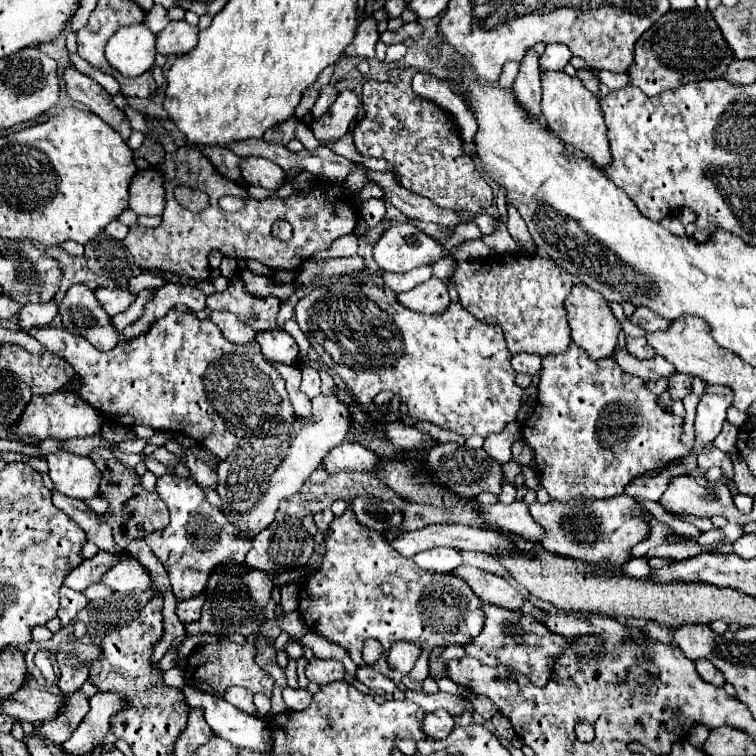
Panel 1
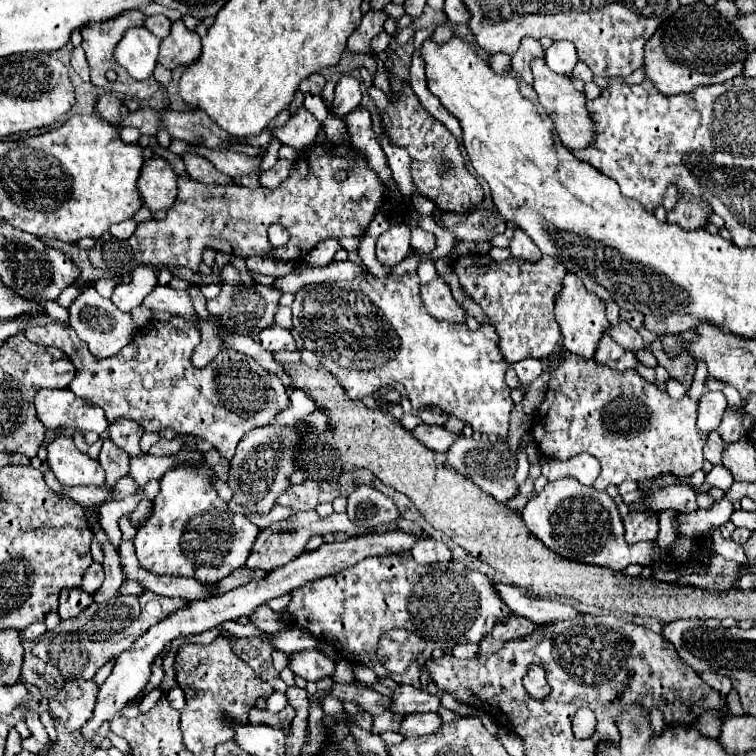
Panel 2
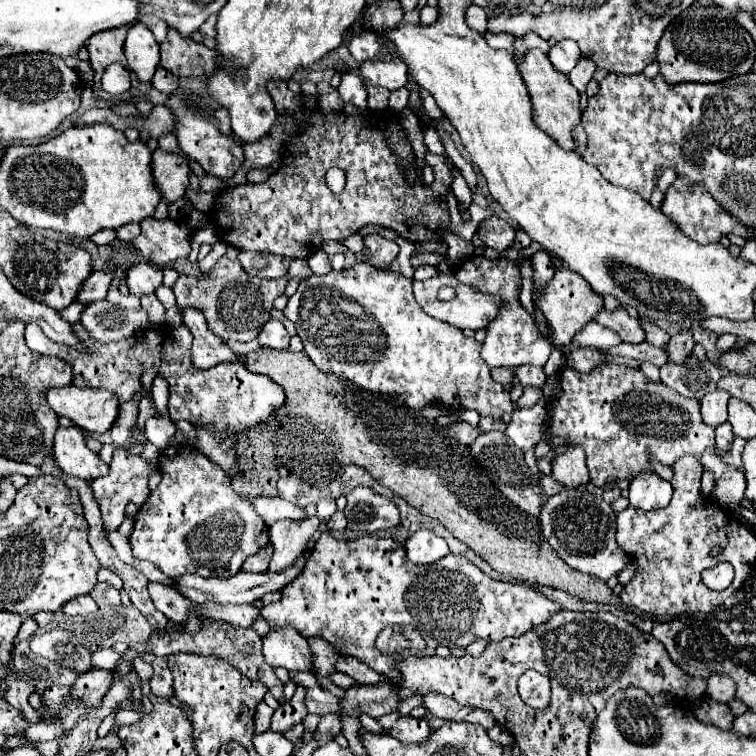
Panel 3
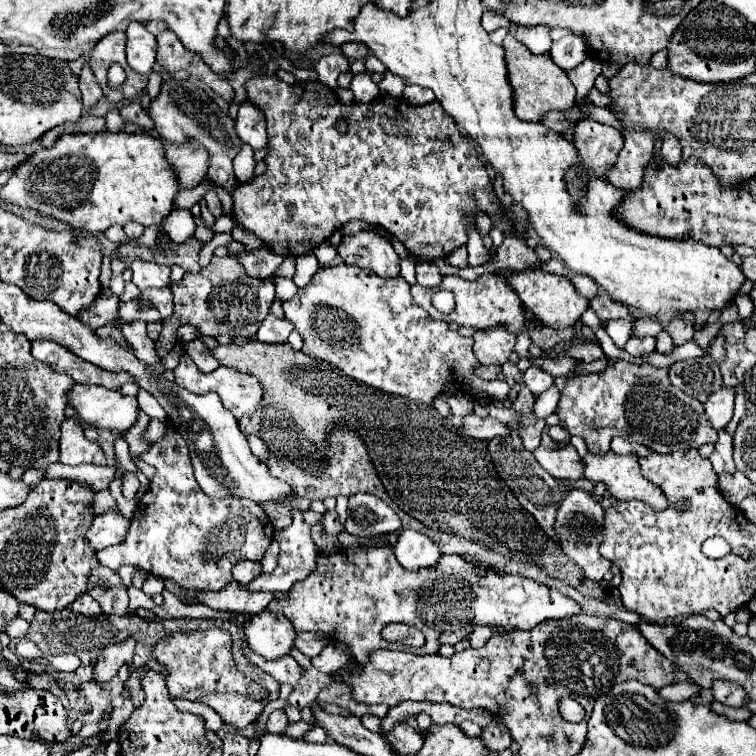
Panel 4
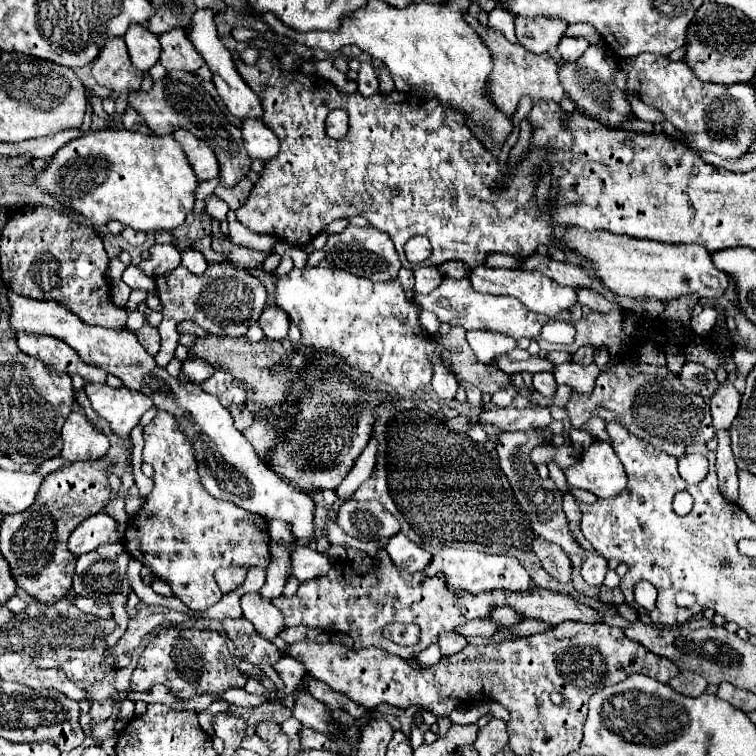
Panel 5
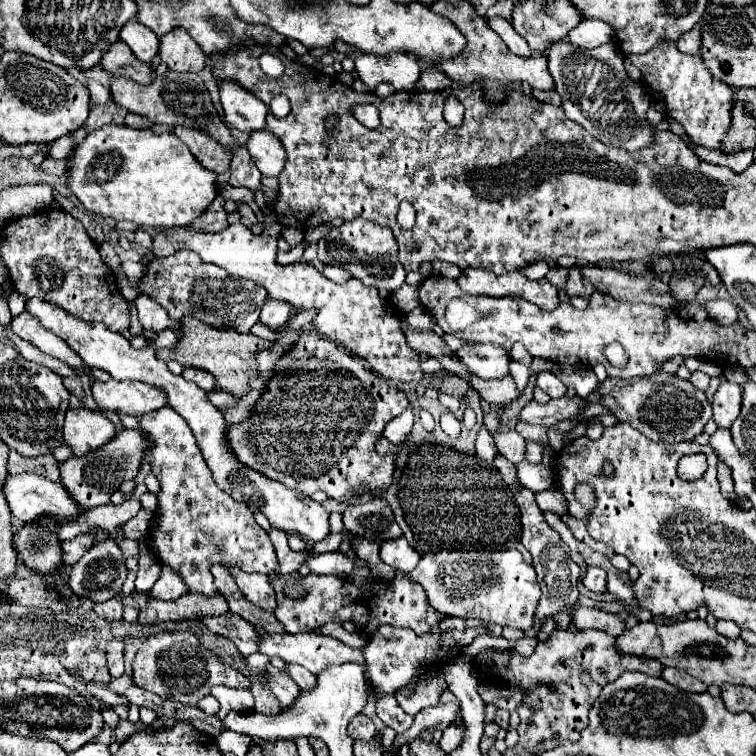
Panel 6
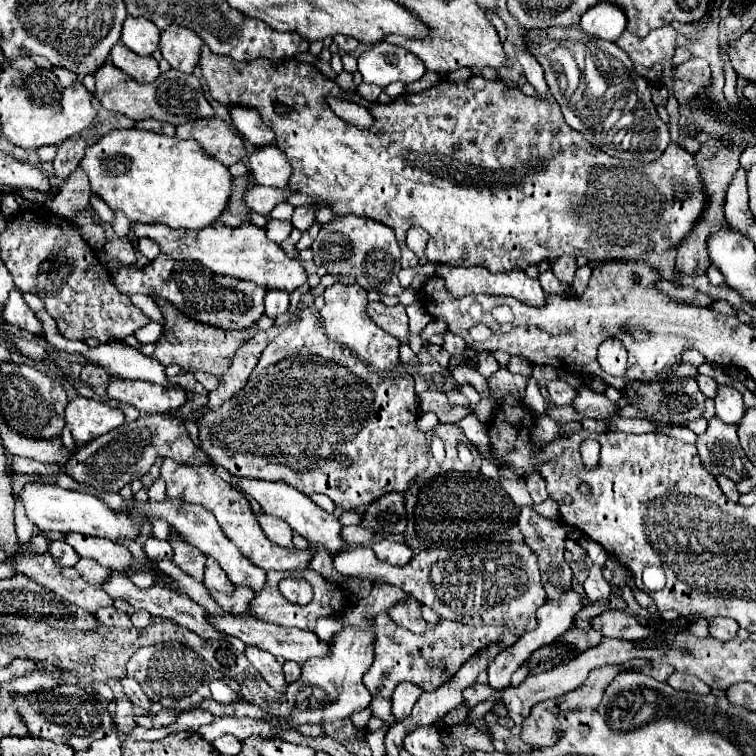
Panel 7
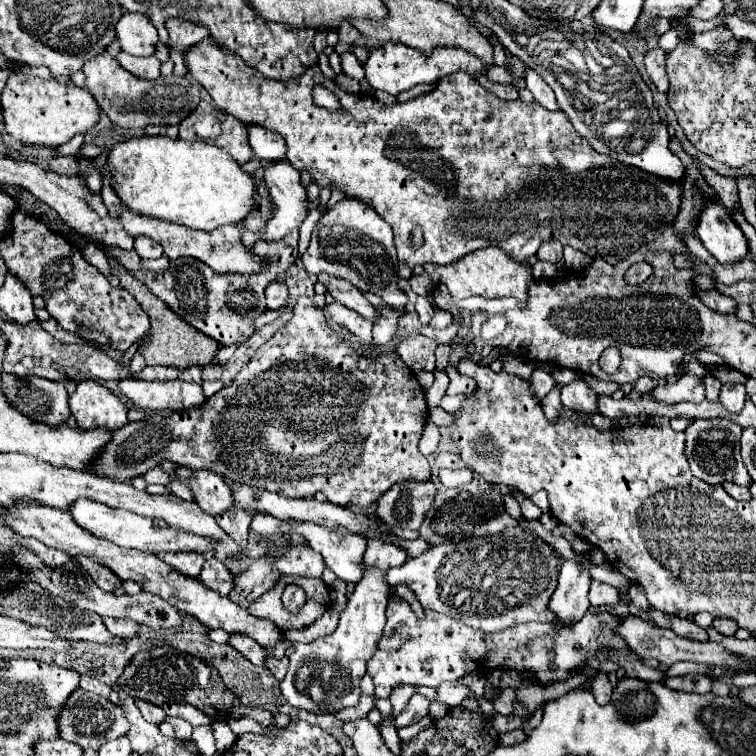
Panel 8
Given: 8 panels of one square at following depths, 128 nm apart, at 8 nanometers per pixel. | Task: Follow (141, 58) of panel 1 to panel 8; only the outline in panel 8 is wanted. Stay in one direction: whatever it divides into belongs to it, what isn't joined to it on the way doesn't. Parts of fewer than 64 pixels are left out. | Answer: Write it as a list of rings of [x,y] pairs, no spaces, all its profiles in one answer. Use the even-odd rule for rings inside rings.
[[[124,12],[116,24],[120,48],[132,56],[152,56],[158,44],[158,32],[144,14]]]

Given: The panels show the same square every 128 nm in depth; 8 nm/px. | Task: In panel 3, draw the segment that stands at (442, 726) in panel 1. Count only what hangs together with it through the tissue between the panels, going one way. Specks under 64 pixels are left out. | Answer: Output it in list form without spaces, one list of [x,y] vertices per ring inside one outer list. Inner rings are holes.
[[[402,716],[392,728],[390,734],[400,742],[424,742],[430,736],[432,728],[424,718]]]

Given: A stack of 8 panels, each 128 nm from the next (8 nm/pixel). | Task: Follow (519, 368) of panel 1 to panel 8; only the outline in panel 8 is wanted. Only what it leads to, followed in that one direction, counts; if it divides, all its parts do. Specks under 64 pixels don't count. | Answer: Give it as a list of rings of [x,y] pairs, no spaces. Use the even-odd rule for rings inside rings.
[[[574,380],[566,386],[562,386],[560,390],[560,398],[562,398],[562,404],[570,410],[576,410],[576,412],[598,412],[596,410],[596,394],[588,388],[588,384],[584,380]]]

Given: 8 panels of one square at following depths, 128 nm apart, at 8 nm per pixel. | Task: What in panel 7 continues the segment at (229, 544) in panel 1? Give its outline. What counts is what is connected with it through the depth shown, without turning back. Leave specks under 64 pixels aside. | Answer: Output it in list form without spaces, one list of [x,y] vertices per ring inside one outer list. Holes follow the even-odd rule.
[[[164,458],[160,466],[160,478],[166,482],[166,496],[172,500],[182,500],[188,504],[198,504],[212,512],[224,530],[224,534],[236,544],[236,548],[258,568],[270,572],[270,570],[304,570],[308,566],[308,560],[312,560],[310,550],[286,550],[276,544],[272,544],[266,534],[262,532],[256,516],[250,510],[250,502],[240,494],[236,488],[232,488],[228,482],[224,482],[212,466],[200,464],[200,466],[188,466],[188,464],[176,464],[170,458]],[[170,528],[168,542],[172,544],[172,550],[174,550],[172,562],[180,570],[184,570],[188,576],[192,576],[194,580],[204,582],[204,564],[206,564],[204,552],[200,552],[192,544],[188,544],[182,536],[178,536],[178,532],[174,532],[174,528]]]

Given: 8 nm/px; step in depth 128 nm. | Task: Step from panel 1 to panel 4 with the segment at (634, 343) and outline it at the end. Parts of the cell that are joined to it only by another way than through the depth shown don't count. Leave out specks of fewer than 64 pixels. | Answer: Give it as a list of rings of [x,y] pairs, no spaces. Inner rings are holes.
[[[600,294],[596,298],[590,300],[590,306],[594,308],[596,316],[606,324],[610,320],[618,320],[618,318],[626,318],[630,316],[630,310],[618,302],[612,302],[608,294]],[[640,316],[640,318],[634,320],[632,336],[634,336],[634,338],[642,338],[642,336],[658,336],[660,330],[662,330],[660,322],[656,322],[654,318],[648,318],[648,316]]]

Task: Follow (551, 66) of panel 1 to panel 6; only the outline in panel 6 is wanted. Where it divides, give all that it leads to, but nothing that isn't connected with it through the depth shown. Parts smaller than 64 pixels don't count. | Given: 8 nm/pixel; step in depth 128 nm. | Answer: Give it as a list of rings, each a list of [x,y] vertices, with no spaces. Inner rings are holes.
[[[582,20],[566,36],[566,42],[576,48],[596,48],[612,40],[614,40],[614,30],[610,24],[604,24],[602,20]]]

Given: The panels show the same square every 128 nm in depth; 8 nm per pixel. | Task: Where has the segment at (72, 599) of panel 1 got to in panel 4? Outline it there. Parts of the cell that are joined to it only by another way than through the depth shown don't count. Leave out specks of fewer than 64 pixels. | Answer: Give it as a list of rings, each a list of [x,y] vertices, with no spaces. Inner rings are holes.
[[[84,594],[84,596],[78,596],[74,602],[72,602],[72,612],[76,614],[100,614],[100,606],[98,602],[90,596],[90,594]]]

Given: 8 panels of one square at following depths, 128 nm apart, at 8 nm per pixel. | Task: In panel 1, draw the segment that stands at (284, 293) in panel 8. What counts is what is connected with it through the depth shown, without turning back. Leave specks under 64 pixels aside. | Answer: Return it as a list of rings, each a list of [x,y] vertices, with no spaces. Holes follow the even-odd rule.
[[[266,330],[256,334],[256,342],[268,362],[278,362],[296,368],[298,364],[298,344],[286,330]]]

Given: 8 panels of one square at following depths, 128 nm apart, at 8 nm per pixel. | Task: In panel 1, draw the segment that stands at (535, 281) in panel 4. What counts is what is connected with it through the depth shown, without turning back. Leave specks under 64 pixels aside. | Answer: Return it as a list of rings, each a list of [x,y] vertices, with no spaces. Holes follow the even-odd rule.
[[[578,282],[578,284],[574,284],[574,288],[566,300],[566,308],[568,308],[568,324],[572,330],[572,340],[580,348],[584,348],[592,360],[612,356],[616,350],[618,334],[620,334],[620,320],[616,320],[616,316],[608,308],[604,296],[600,296],[600,292],[592,292],[586,284]]]

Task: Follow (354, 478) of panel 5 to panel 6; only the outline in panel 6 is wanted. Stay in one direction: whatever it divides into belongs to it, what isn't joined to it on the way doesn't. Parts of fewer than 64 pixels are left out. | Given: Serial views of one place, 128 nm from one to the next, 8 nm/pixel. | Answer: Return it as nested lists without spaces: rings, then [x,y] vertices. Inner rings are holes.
[[[409,404],[401,415],[386,424],[383,436],[387,439],[392,438],[392,443],[395,445],[403,443],[406,435],[411,432],[413,422],[414,413]]]

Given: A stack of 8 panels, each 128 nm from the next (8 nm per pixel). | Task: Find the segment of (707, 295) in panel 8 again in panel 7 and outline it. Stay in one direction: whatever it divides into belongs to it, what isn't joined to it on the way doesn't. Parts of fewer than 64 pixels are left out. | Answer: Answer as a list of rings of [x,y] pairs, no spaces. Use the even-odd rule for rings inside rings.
[[[660,280],[658,284],[656,284],[656,288],[660,290],[660,292],[664,292],[664,294],[668,294],[670,298],[674,298],[674,300],[678,300],[678,302],[690,302],[690,304],[710,304],[710,302],[714,302],[712,298],[708,298],[708,296],[704,296],[704,294],[700,294],[698,290],[694,290],[694,288],[686,288],[686,286],[676,286],[676,284],[672,284],[672,282],[666,282],[666,280]]]

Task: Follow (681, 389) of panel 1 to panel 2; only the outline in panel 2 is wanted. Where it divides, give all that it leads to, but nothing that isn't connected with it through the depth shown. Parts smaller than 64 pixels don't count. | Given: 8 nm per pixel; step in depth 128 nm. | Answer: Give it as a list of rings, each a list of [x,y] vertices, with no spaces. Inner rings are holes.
[[[652,342],[652,354],[656,356],[658,364],[664,366],[670,374],[672,380],[684,384],[686,388],[690,388],[692,384],[692,378],[694,378],[694,370],[696,370],[696,364],[688,364],[688,360],[684,360],[684,356],[680,356],[680,360],[672,360],[672,356],[664,356],[664,348],[660,348],[660,342]]]

